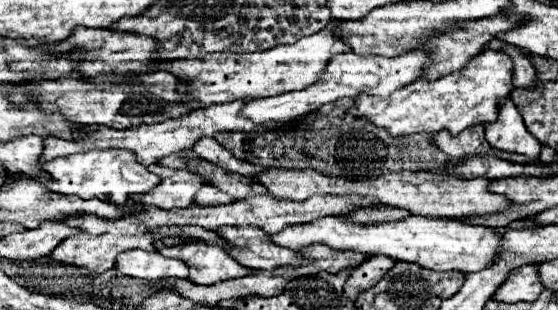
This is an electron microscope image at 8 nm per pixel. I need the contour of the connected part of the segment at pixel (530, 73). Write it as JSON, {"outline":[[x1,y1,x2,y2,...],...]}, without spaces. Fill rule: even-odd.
{"outline":[[504,46,500,52,506,52,510,60,514,60,514,86,516,88,532,88,536,84,536,70,528,56,516,46]]}

